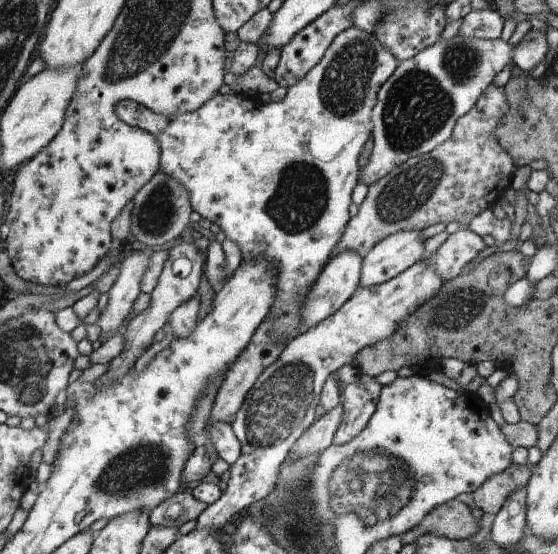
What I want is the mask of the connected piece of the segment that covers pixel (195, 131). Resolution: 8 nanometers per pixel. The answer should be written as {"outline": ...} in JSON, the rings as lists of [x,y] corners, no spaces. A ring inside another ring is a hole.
{"outline":[[[352,25],[348,30],[336,36],[321,61],[306,76],[303,76],[302,80],[291,86],[280,102],[270,101],[268,104],[262,104],[257,97],[245,97],[242,93],[231,92],[229,95],[220,95],[218,93],[197,111],[175,117],[167,117],[150,111],[149,108],[142,106],[135,100],[126,99],[117,104],[117,113],[124,122],[157,135],[162,150],[161,169],[166,174],[174,177],[175,180],[178,179],[189,190],[193,210],[206,220],[218,225],[225,232],[226,237],[236,241],[240,246],[240,250],[242,250],[243,259],[266,257],[275,264],[279,272],[279,279],[275,303],[270,313],[275,318],[274,336],[281,340],[280,343],[290,342],[302,334],[301,326],[305,324],[305,300],[310,295],[310,290],[312,290],[317,278],[321,276],[321,272],[331,260],[342,235],[345,233],[345,228],[349,224],[351,217],[348,210],[350,210],[350,204],[352,204],[352,192],[354,192],[356,184],[359,183],[358,178],[362,174],[358,160],[362,156],[362,150],[364,150],[366,142],[373,138],[373,110],[377,105],[379,90],[394,74],[399,64],[397,56],[390,49],[387,49],[387,46],[384,46],[374,33]]]}

